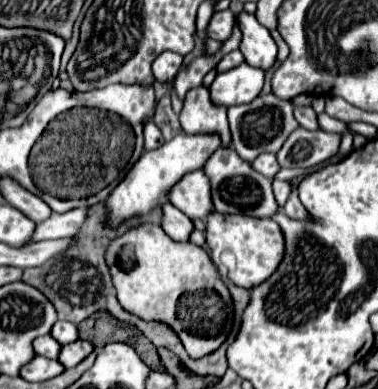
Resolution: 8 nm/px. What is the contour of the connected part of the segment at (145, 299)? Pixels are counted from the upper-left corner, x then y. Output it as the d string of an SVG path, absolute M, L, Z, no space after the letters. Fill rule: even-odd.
M143 223L109 243L105 251L105 263L109 265L109 273L113 277L115 293L121 307L141 319L167 323L171 329L177 331L189 357L205 357L227 339L233 323L233 301L223 281L217 279L217 269L203 247L189 241L173 241L159 225Z

